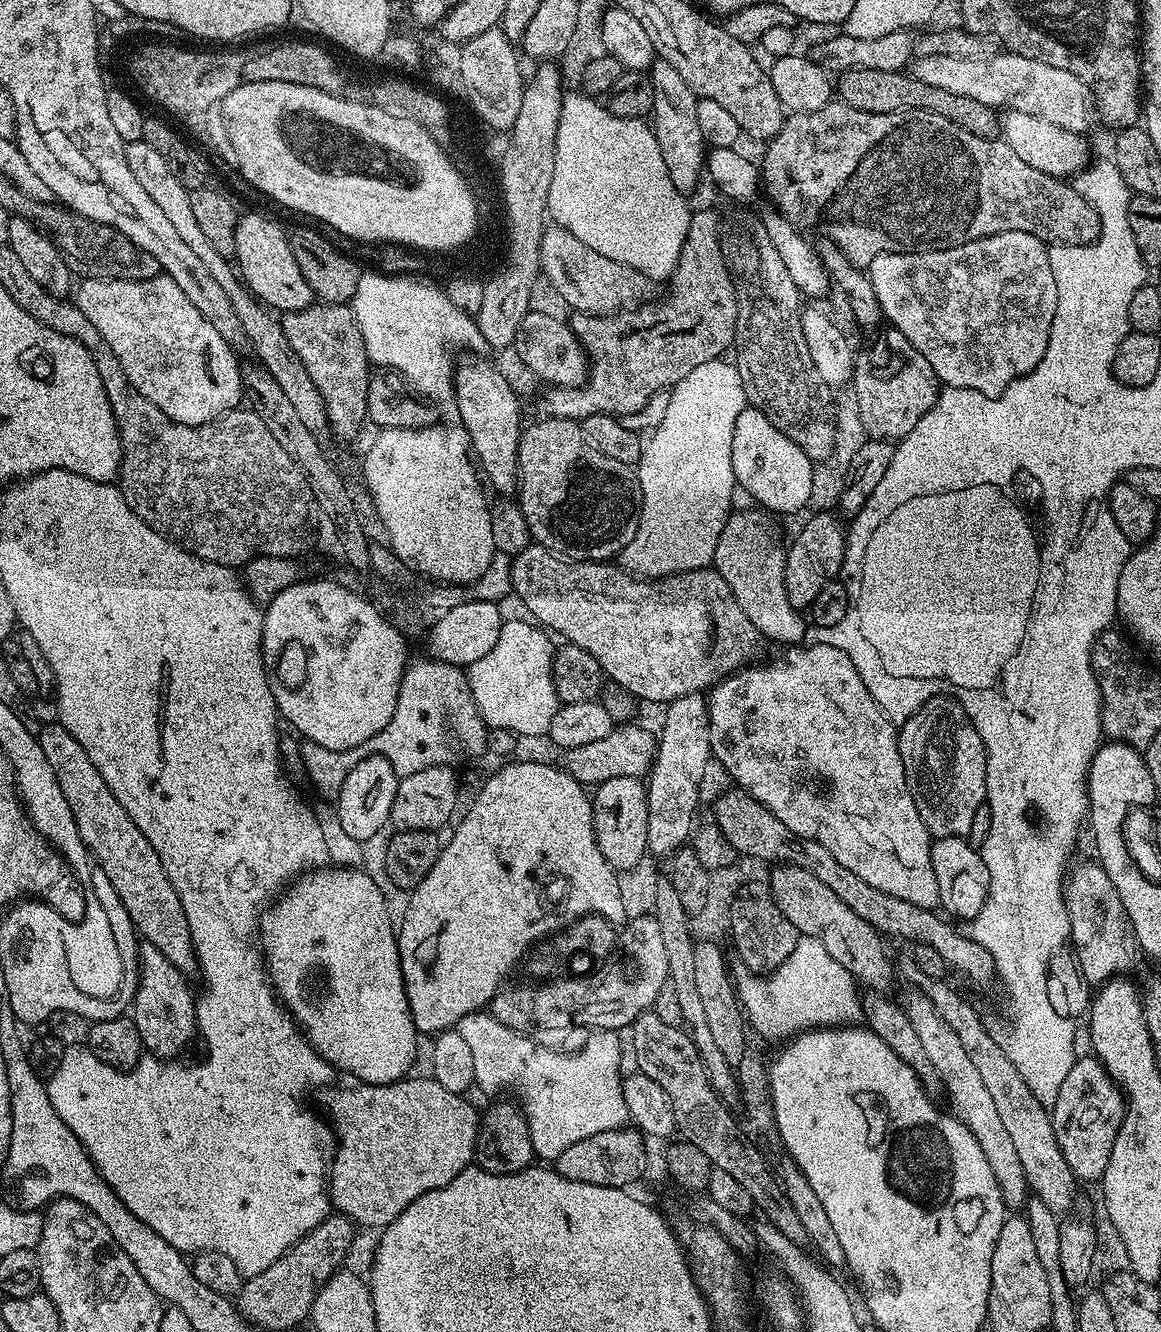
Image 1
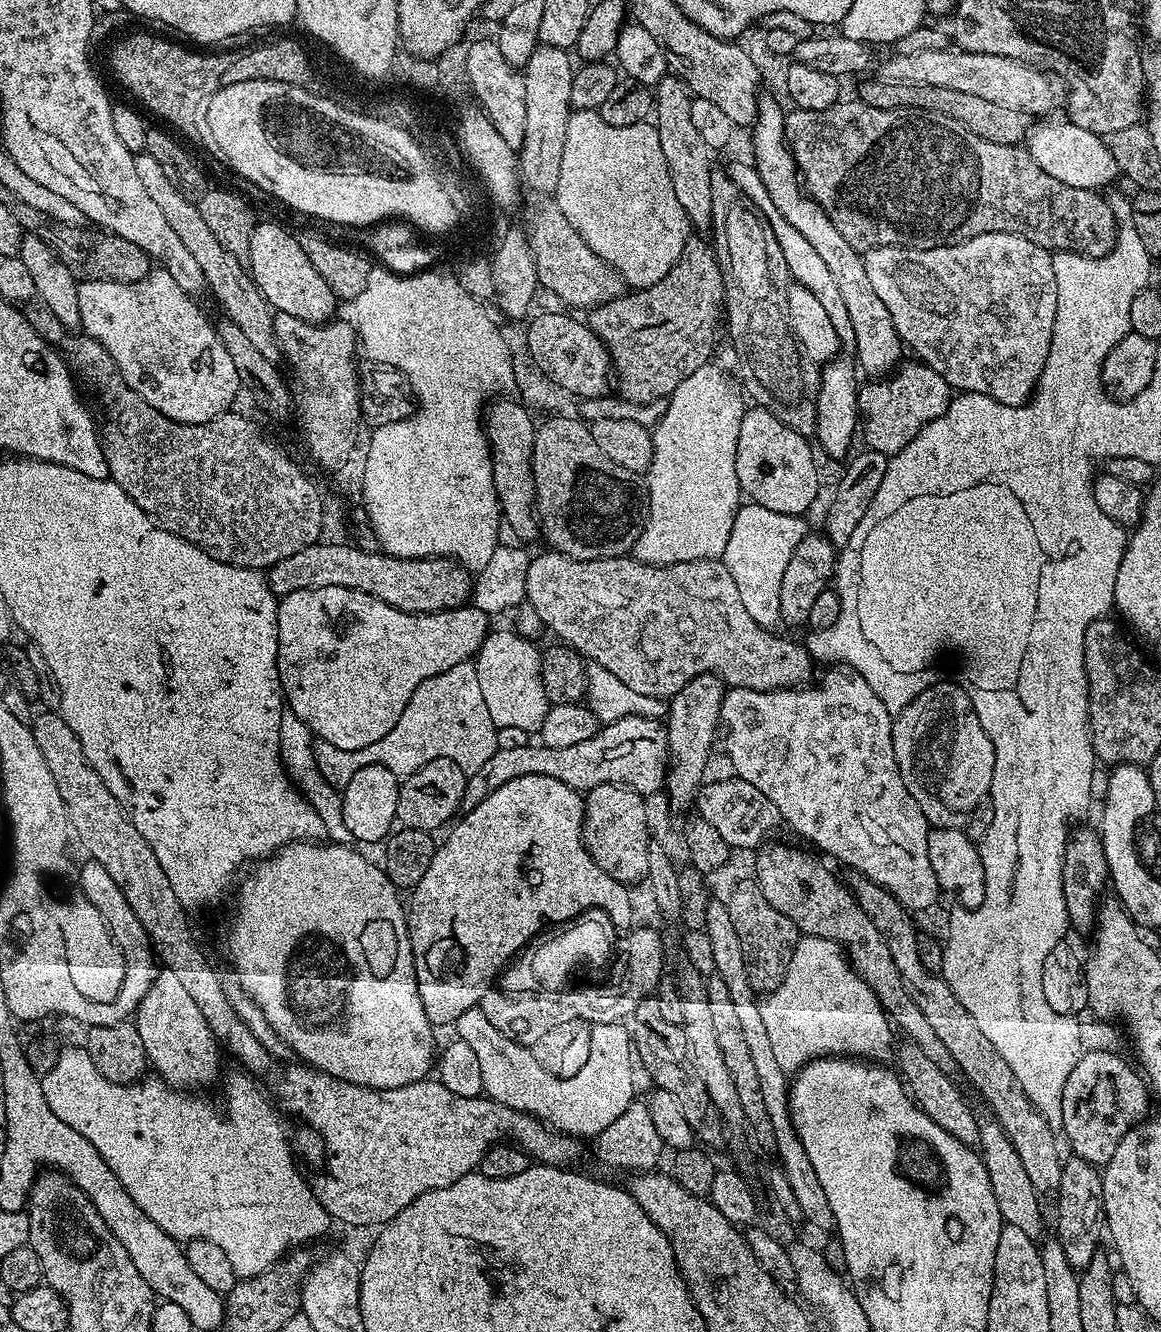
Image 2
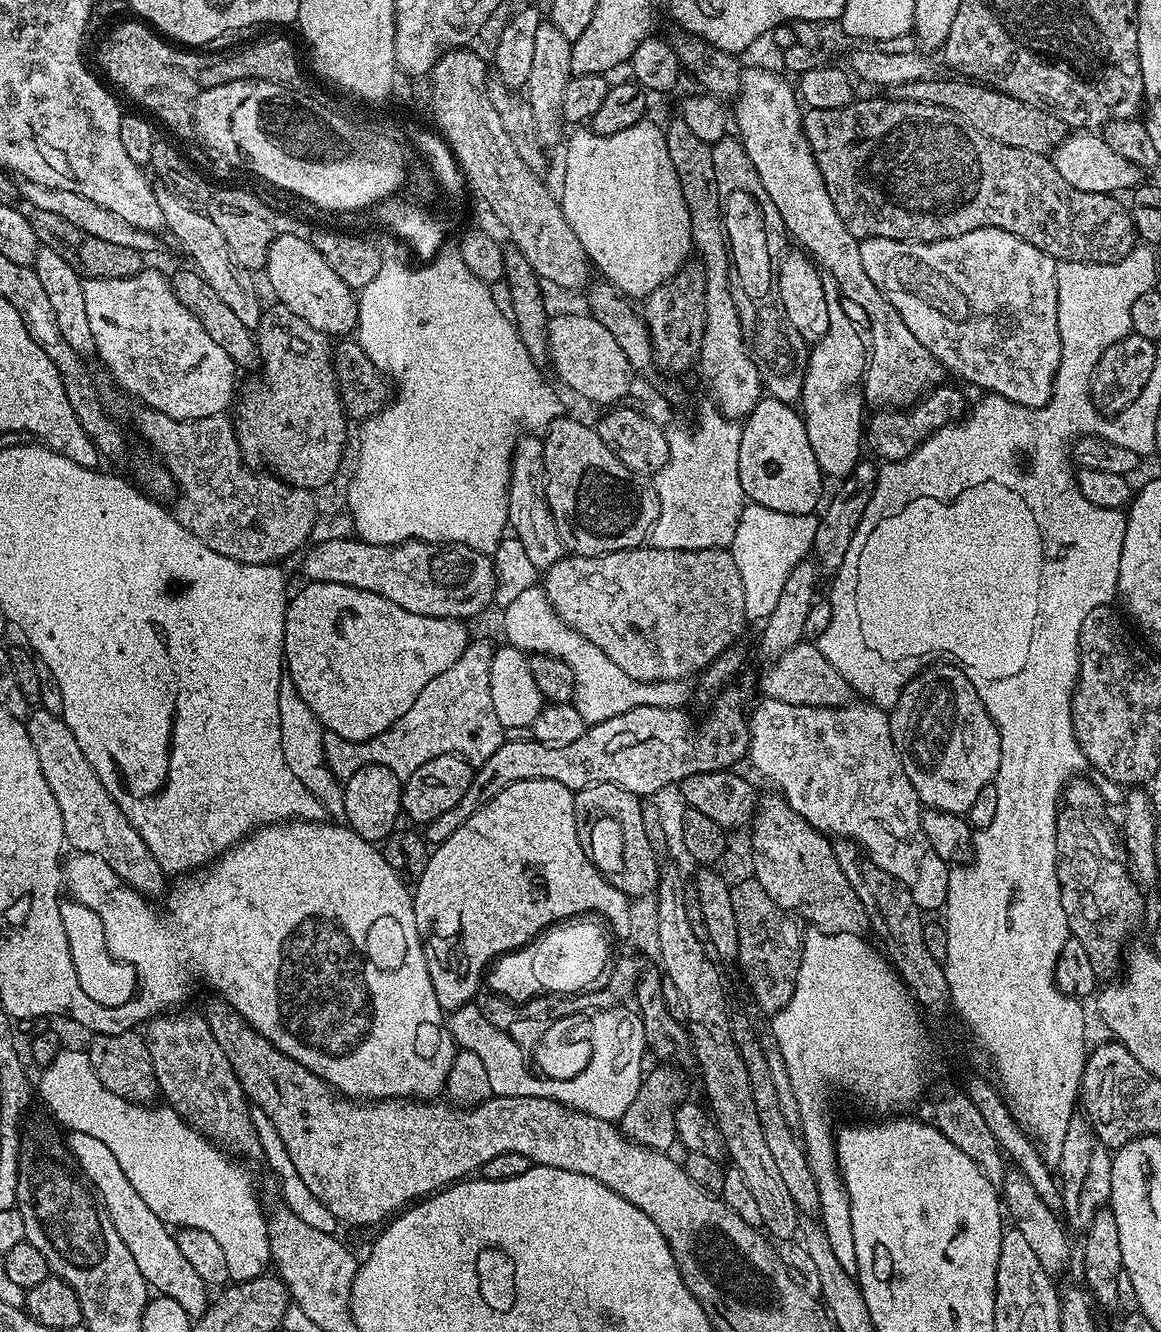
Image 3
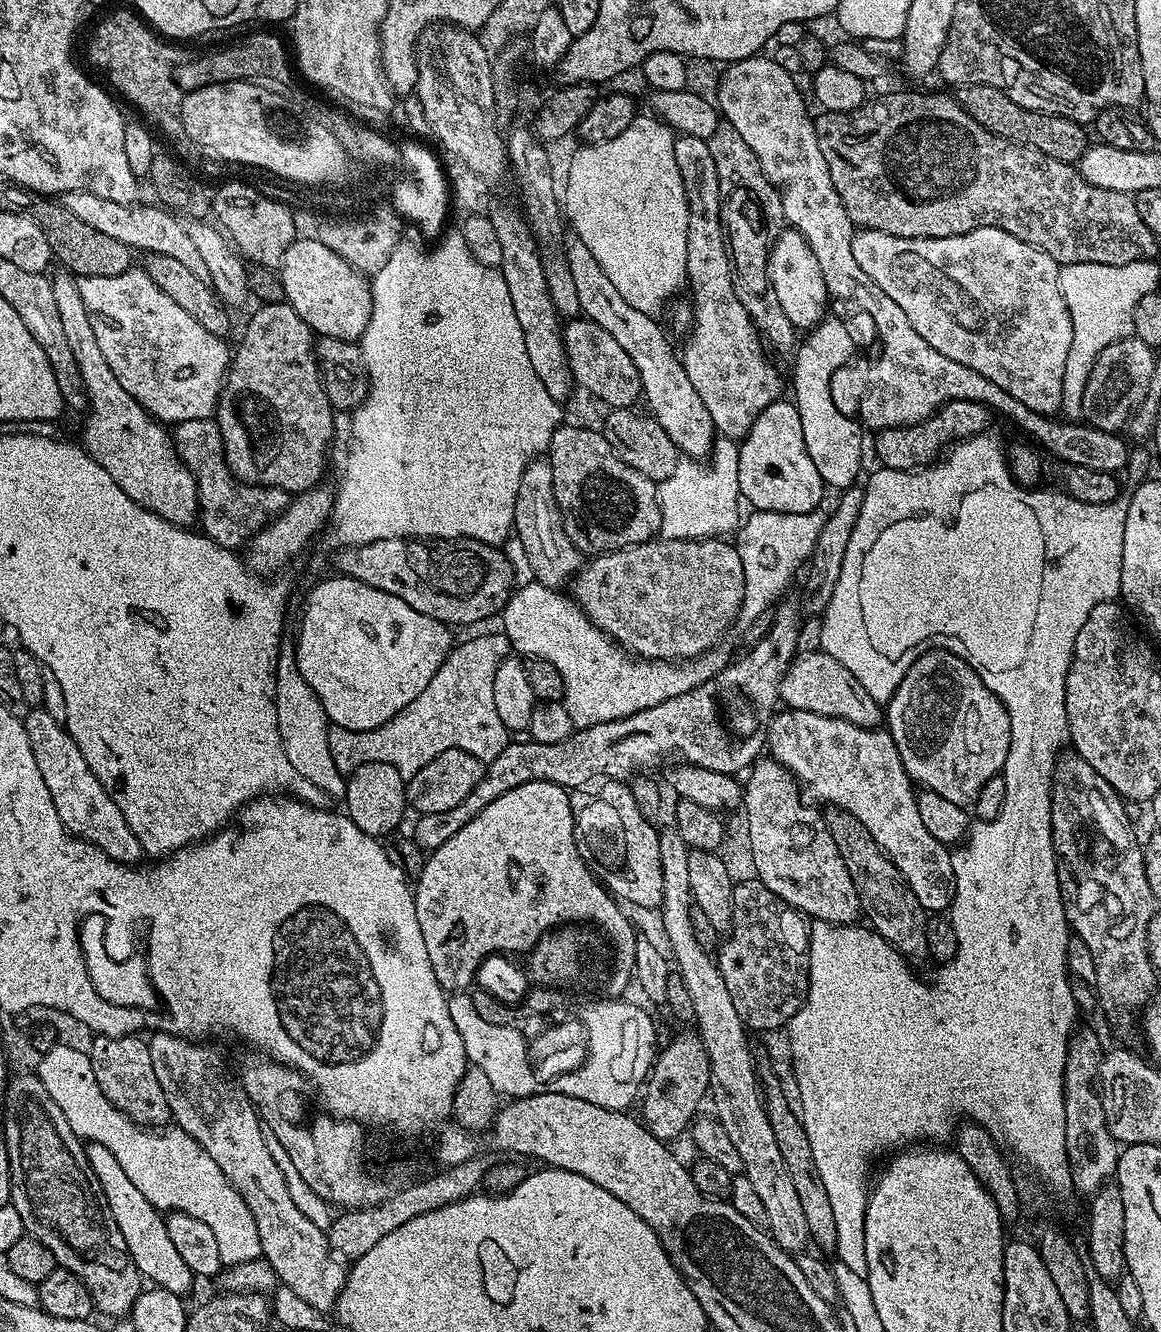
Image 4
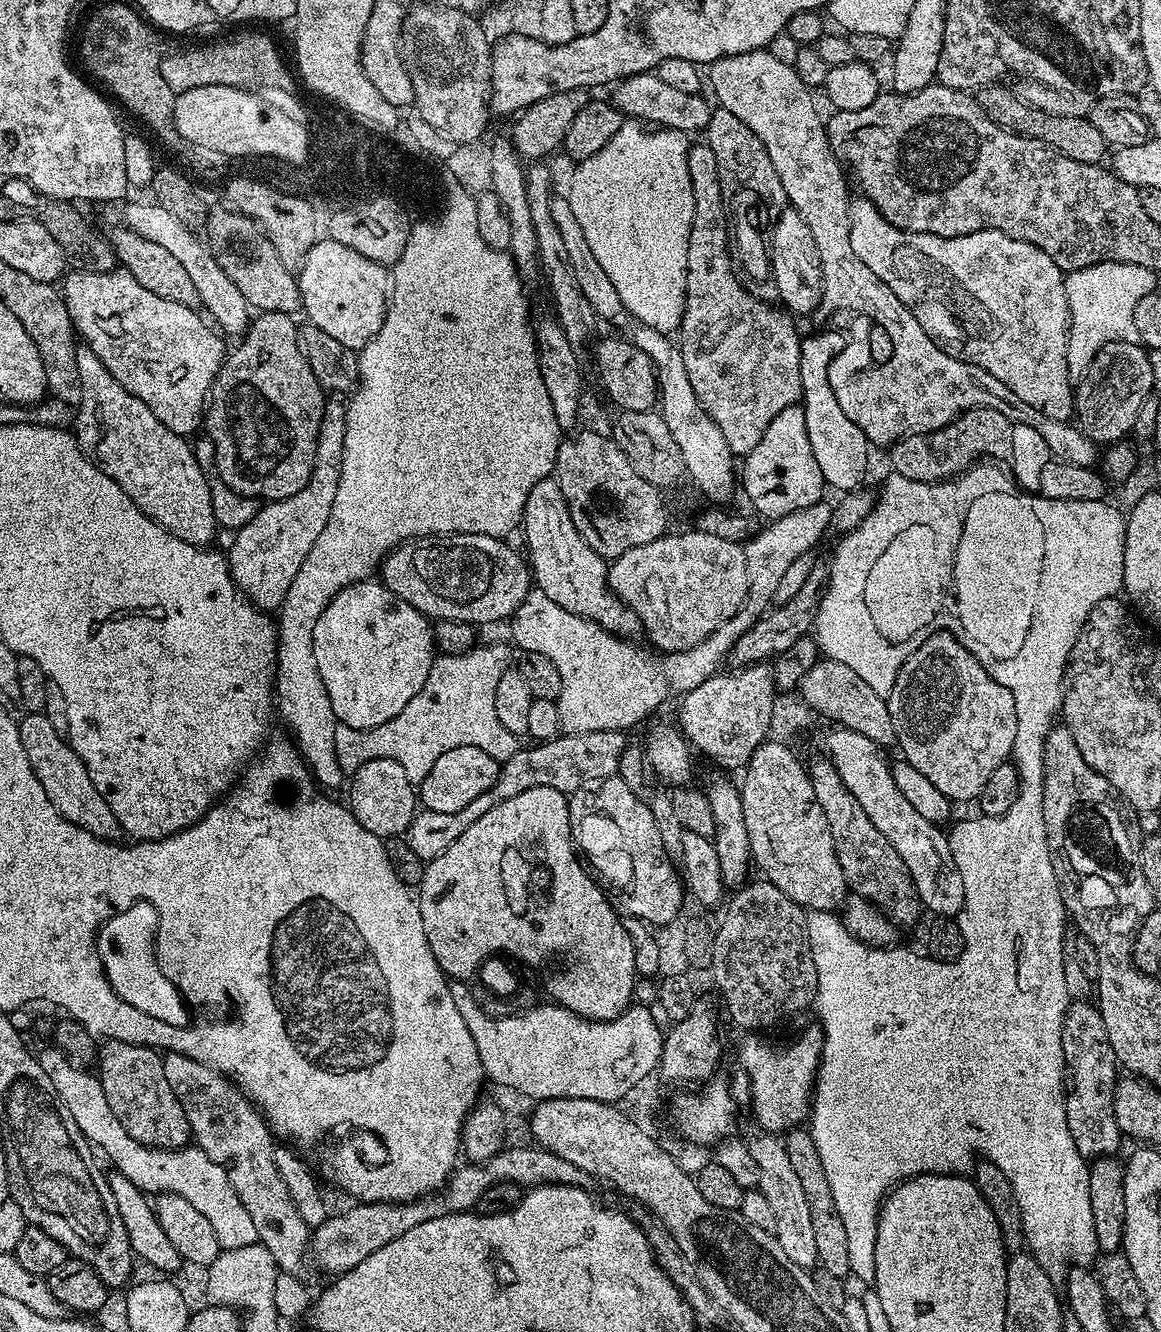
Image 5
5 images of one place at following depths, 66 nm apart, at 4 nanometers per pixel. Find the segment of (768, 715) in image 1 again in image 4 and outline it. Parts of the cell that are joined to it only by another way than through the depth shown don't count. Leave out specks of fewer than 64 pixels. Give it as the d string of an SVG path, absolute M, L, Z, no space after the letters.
M780 710L768 722L766 748L771 759L786 766L786 770L790 770L796 777L796 783L813 801L829 800L833 809L848 812L860 820L866 830L870 830L874 842L878 842L878 846L894 862L894 866L898 866L902 878L906 878L910 890L914 890L925 912L940 914L951 909L952 894L956 890L952 852L949 845L938 842L938 838L934 838L934 834L926 830L926 825L918 814L917 793L912 792L914 781L908 777L908 771L898 754L898 746L887 730L854 726L854 722L813 712Z

